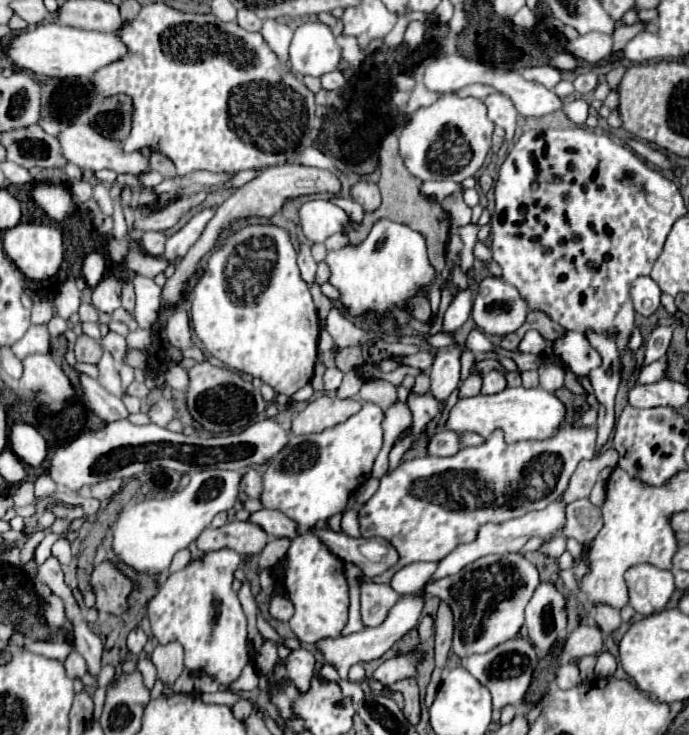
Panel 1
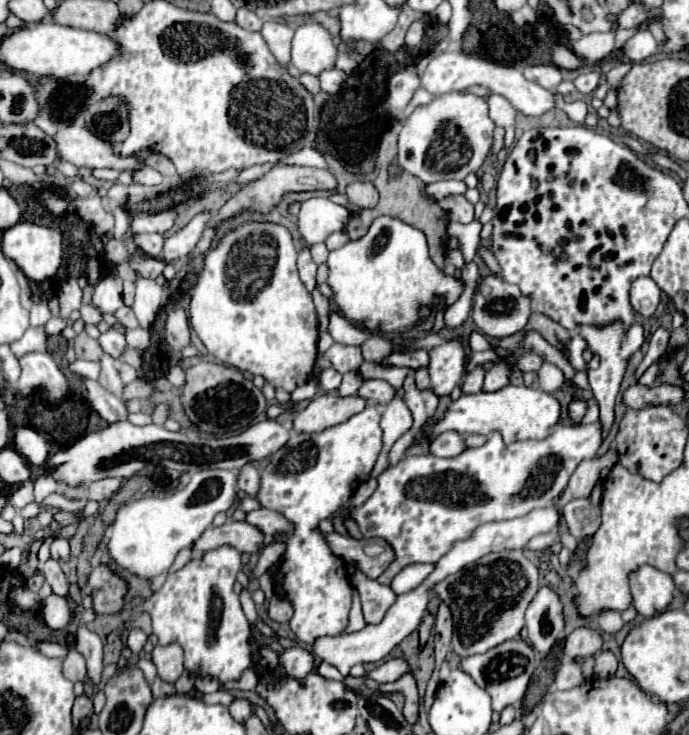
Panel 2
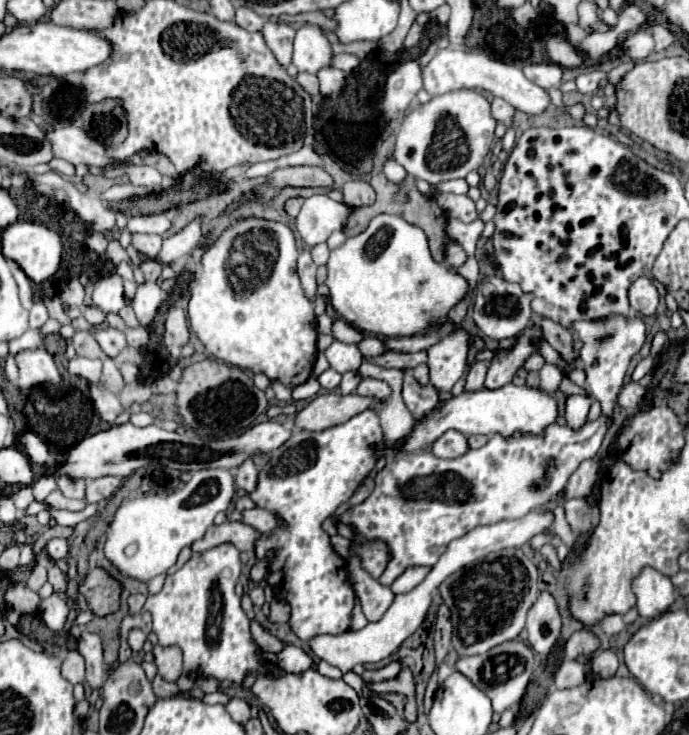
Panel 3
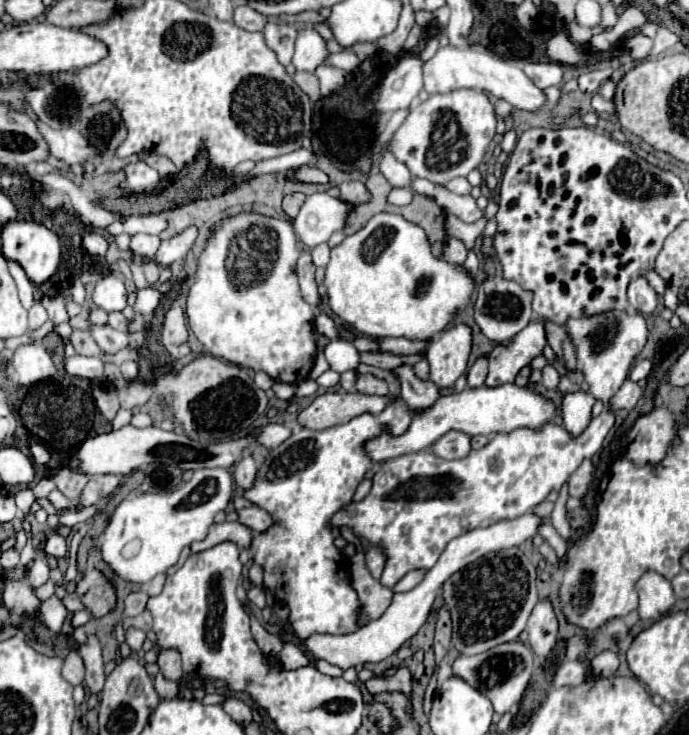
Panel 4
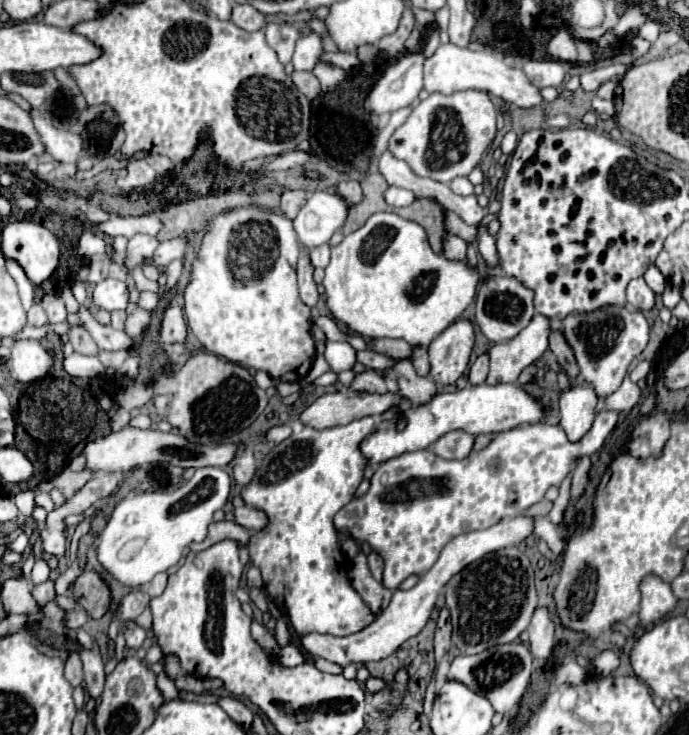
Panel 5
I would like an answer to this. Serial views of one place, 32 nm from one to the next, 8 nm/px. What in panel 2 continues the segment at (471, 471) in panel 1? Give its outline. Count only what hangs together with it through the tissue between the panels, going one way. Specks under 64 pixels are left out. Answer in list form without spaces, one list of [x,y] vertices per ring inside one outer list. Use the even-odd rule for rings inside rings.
[[[600,422],[580,426],[556,424],[550,430],[550,436],[542,440],[516,440],[506,444],[502,436],[494,432],[484,446],[466,448],[456,458],[436,458],[432,454],[402,456],[398,464],[388,466],[378,476],[378,488],[374,490],[374,494],[362,506],[350,508],[346,516],[352,516],[364,538],[384,538],[390,542],[396,560],[378,578],[380,584],[390,584],[394,576],[410,564],[436,564],[450,550],[452,542],[468,538],[478,524],[510,520],[526,516],[526,512],[534,508],[550,506],[566,488],[568,478],[572,476],[576,466],[586,458],[594,458],[600,444],[602,444]]]

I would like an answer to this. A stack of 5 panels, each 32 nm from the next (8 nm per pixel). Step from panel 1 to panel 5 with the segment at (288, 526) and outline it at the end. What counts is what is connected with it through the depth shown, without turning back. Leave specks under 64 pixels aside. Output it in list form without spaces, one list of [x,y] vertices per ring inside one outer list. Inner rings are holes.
[[[240,506],[240,508],[234,508],[234,522],[244,526],[248,532],[258,532],[266,526],[268,520],[266,520],[266,514],[262,510]]]

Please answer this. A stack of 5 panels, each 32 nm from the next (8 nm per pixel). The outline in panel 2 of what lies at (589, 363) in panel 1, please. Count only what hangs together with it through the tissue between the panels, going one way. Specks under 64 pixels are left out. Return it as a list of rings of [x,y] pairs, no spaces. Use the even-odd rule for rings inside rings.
[[[572,336],[572,340],[570,340],[568,346],[566,346],[566,354],[568,354],[568,360],[570,360],[570,364],[574,366],[574,370],[586,370],[586,368],[598,364],[598,358],[594,358],[590,364],[586,364],[586,362],[582,360],[582,350],[584,350],[584,348],[586,348],[586,342],[584,342],[580,336]]]

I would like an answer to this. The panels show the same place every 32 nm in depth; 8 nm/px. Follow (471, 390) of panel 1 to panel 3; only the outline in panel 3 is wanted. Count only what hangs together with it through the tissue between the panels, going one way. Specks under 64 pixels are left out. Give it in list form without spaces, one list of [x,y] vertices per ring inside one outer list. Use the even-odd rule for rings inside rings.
[[[474,362],[474,366],[466,374],[466,390],[480,390],[484,386],[486,372],[488,372],[488,362]]]

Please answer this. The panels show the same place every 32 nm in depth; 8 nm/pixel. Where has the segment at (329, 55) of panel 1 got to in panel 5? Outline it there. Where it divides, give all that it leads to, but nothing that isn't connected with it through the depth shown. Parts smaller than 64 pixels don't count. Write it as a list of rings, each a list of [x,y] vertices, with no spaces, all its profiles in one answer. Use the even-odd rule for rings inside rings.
[[[316,32],[300,36],[296,42],[296,52],[292,56],[294,70],[312,70],[322,54],[322,42]]]

